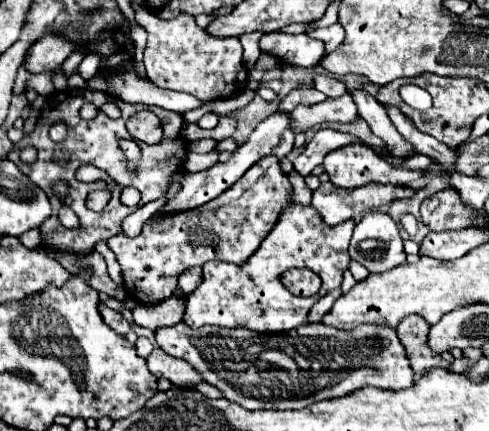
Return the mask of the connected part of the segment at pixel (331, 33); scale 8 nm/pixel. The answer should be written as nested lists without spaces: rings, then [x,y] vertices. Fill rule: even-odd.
[[[335,23],[327,29],[311,29],[309,35],[315,39],[321,39],[325,43],[327,53],[331,53],[331,51],[335,51],[335,47],[339,47],[339,41],[343,41],[345,31],[343,31],[343,27],[339,27],[339,23]]]

